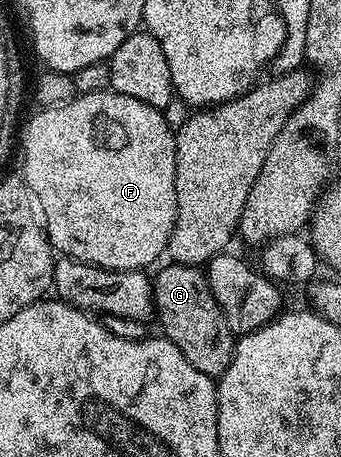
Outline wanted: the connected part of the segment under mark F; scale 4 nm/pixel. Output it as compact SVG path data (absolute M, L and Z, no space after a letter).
M98 92L97 94L85 94L84 96L76 94L70 102L62 104L56 108L45 108L36 111L36 116L27 124L27 129L22 129L21 146L23 142L23 172L21 171L22 179L25 181L30 195L33 197L34 203L37 205L38 211L41 213L41 223L46 231L47 239L51 241L51 247L56 253L62 254L64 257L73 260L83 260L86 264L96 264L99 268L108 268L109 270L125 270L126 272L137 272L140 270L150 269L150 264L158 258L159 255L164 255L167 252L167 244L171 240L173 234L173 226L177 218L177 186L175 185L175 132L170 124L167 123L162 111L153 106L149 106L145 102L137 102L137 98L129 98L120 92Z

